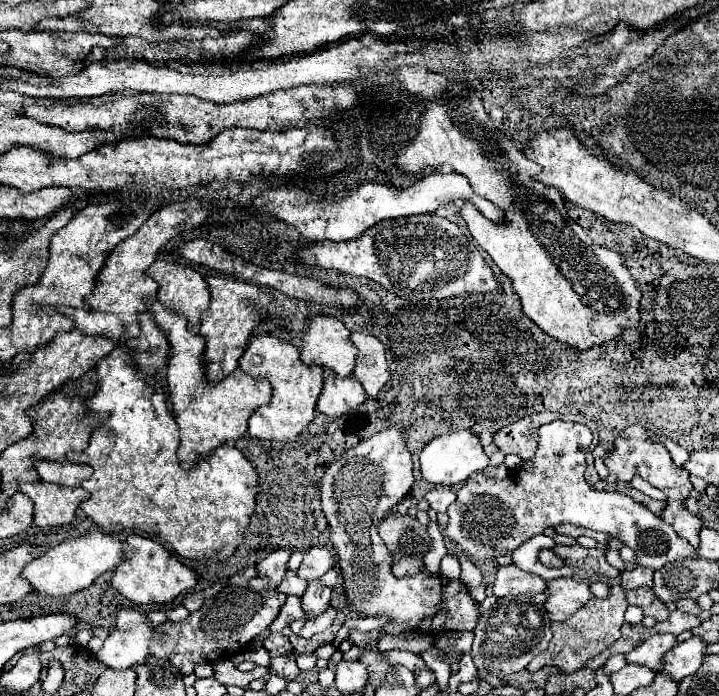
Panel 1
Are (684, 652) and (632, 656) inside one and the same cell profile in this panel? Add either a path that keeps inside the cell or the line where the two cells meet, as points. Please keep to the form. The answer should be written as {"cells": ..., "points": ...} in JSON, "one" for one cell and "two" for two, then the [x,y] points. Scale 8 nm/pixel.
{"cells":"two","points":[[658,672],[658,670],[662,667],[662,660],[664,659],[664,656],[674,646],[677,646],[678,643]]}

